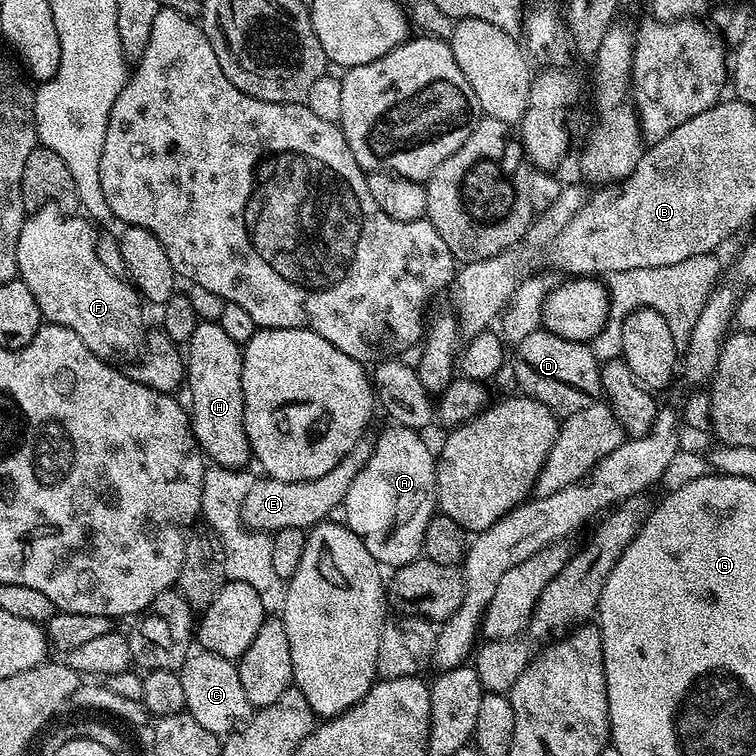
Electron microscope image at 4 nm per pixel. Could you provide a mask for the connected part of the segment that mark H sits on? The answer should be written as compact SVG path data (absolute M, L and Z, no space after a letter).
M202 322L194 330L194 334L188 340L186 345L186 389L192 395L192 404L190 403L190 419L192 421L192 433L195 434L197 442L200 443L200 450L205 457L217 468L230 468L244 470L249 467L250 461L253 459L252 447L248 441L246 434L246 426L244 425L244 395L242 394L242 358L244 357L241 345L234 342L234 338L226 335L226 330L222 330L219 322Z

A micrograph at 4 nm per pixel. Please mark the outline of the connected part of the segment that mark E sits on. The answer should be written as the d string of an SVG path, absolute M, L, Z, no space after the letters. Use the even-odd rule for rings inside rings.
M371 439L359 440L354 446L354 450L350 450L350 454L346 454L346 458L342 458L342 462L338 462L338 466L334 466L334 470L330 470L330 474L322 474L322 478L314 478L306 482L286 482L271 478L257 479L245 501L242 502L243 525L253 533L271 534L287 528L311 530L316 525L325 523L330 510L333 510L334 506L343 504L346 490L350 490L350 482L354 482L354 478L358 478L362 466L366 466L372 453L372 445Z

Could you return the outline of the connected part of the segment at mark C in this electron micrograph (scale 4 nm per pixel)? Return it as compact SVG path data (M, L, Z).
M193 651L178 669L182 691L186 694L184 707L206 730L217 734L231 734L251 717L254 709L250 698L242 691L239 667L233 661L213 652Z

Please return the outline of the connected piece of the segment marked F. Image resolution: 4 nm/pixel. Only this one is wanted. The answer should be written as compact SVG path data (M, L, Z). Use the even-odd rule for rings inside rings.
M51 206L33 211L25 219L18 234L18 278L26 282L26 286L30 286L30 294L34 294L34 302L38 302L40 315L47 323L66 326L66 330L74 330L74 334L78 334L78 338L82 338L82 342L86 342L88 349L98 358L109 362L132 362L141 355L146 339L145 305L140 293L128 280L114 278L114 274L110 274L110 270L106 270L102 262L98 262L97 233L92 232L92 229L93 225L80 214L65 214Z

